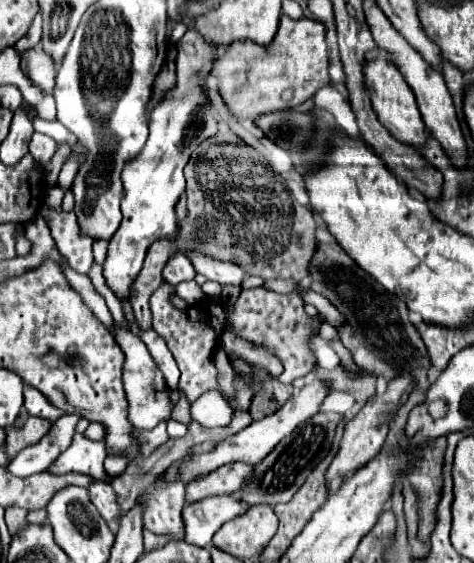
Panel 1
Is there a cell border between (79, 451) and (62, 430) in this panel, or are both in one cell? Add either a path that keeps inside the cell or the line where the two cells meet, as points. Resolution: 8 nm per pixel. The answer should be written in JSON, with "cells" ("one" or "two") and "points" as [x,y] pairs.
{"cells":"two","points":[[46,472],[49,465],[52,465],[53,461],[56,461],[57,457],[72,445],[76,432]]}

